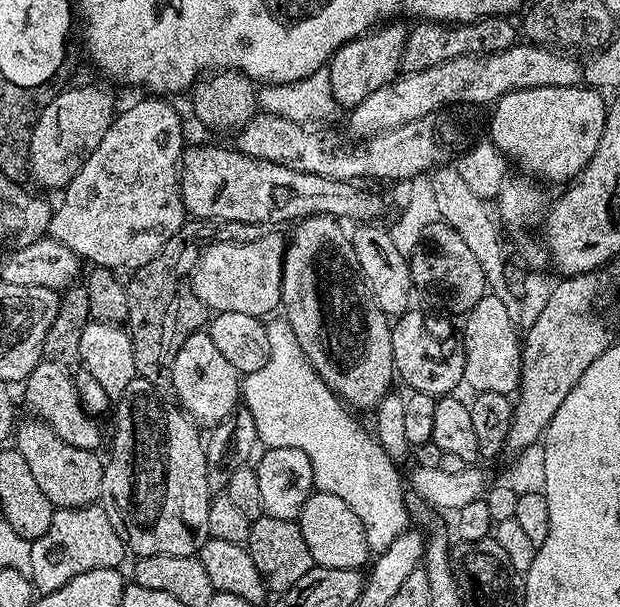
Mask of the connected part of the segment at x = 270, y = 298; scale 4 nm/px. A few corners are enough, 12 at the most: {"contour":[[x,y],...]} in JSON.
{"contour":[[279,232],[212,241],[189,285],[208,311],[262,319],[283,301]]}

